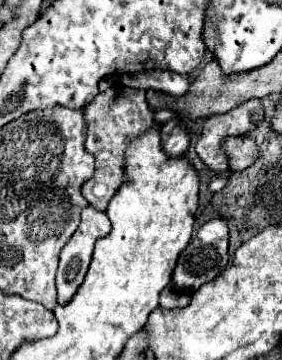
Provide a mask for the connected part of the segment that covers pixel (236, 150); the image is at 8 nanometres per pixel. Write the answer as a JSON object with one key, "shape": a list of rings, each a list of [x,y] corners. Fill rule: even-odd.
{"shape":[[[225,138],[221,144],[221,150],[229,158],[229,170],[243,170],[251,166],[259,152],[255,142],[245,138]]]}

